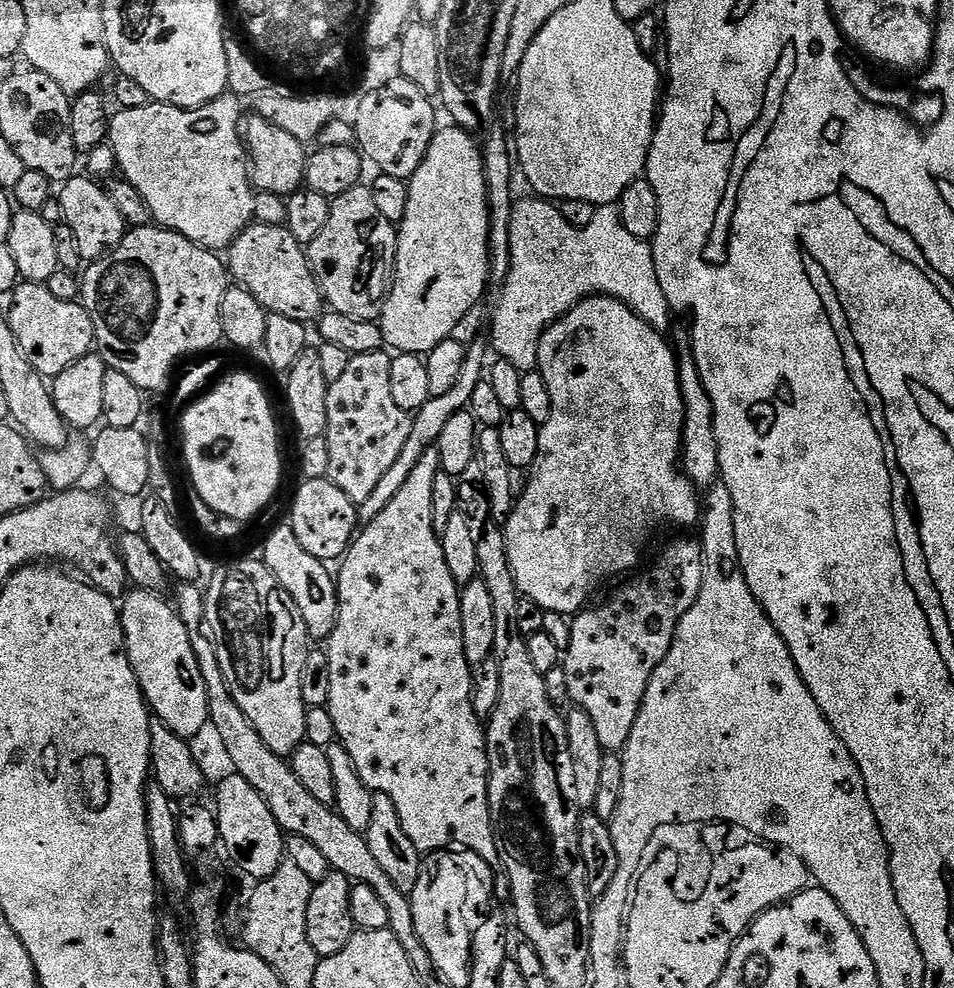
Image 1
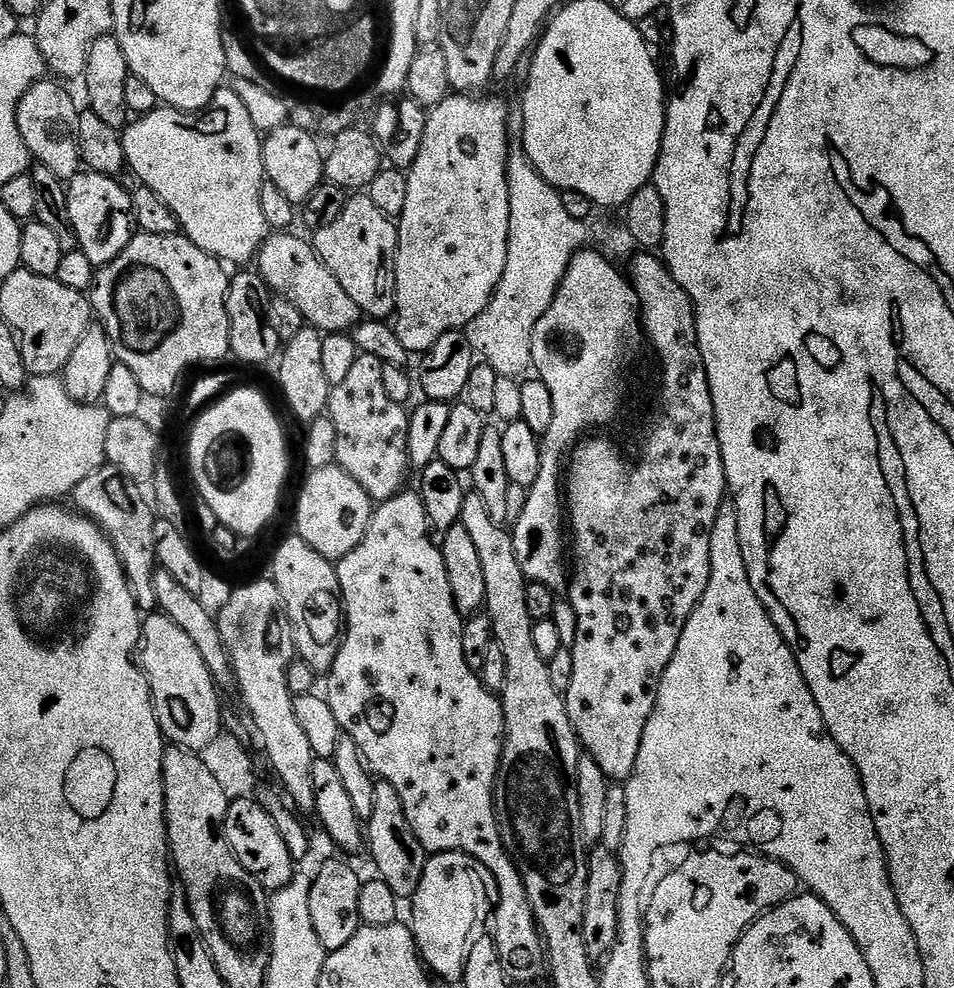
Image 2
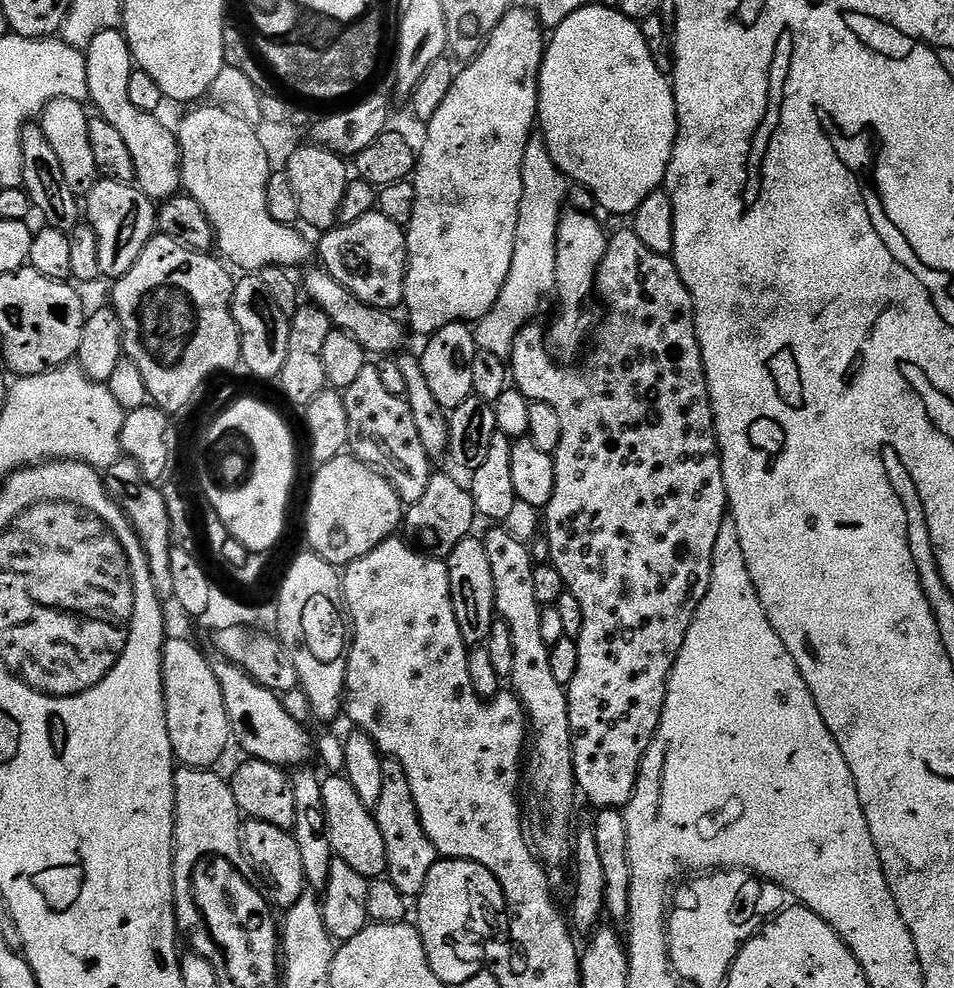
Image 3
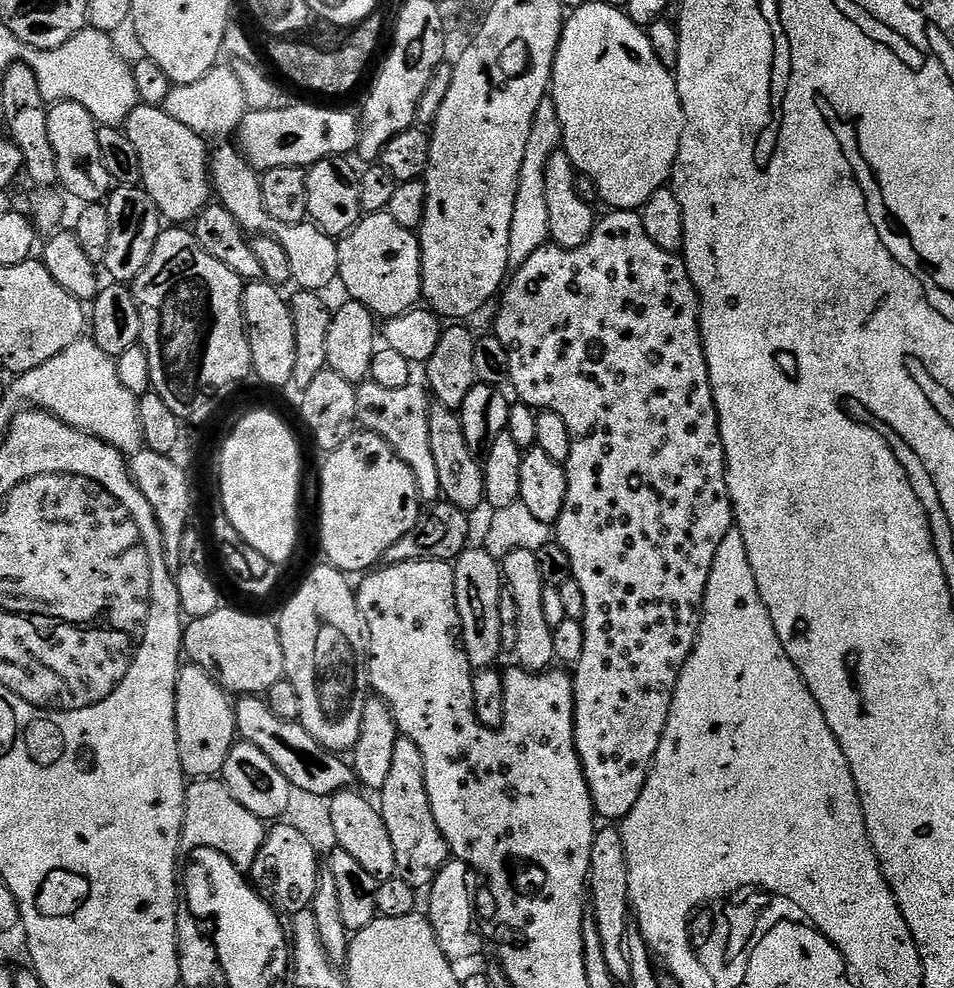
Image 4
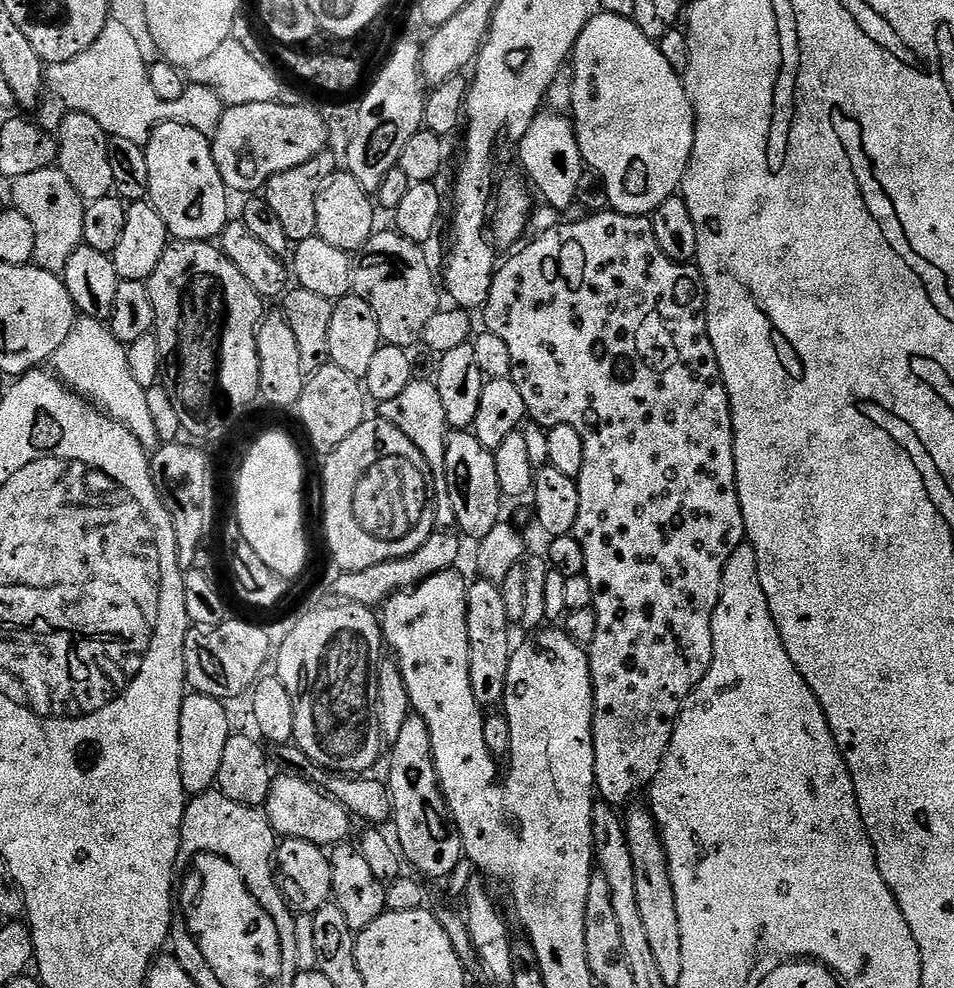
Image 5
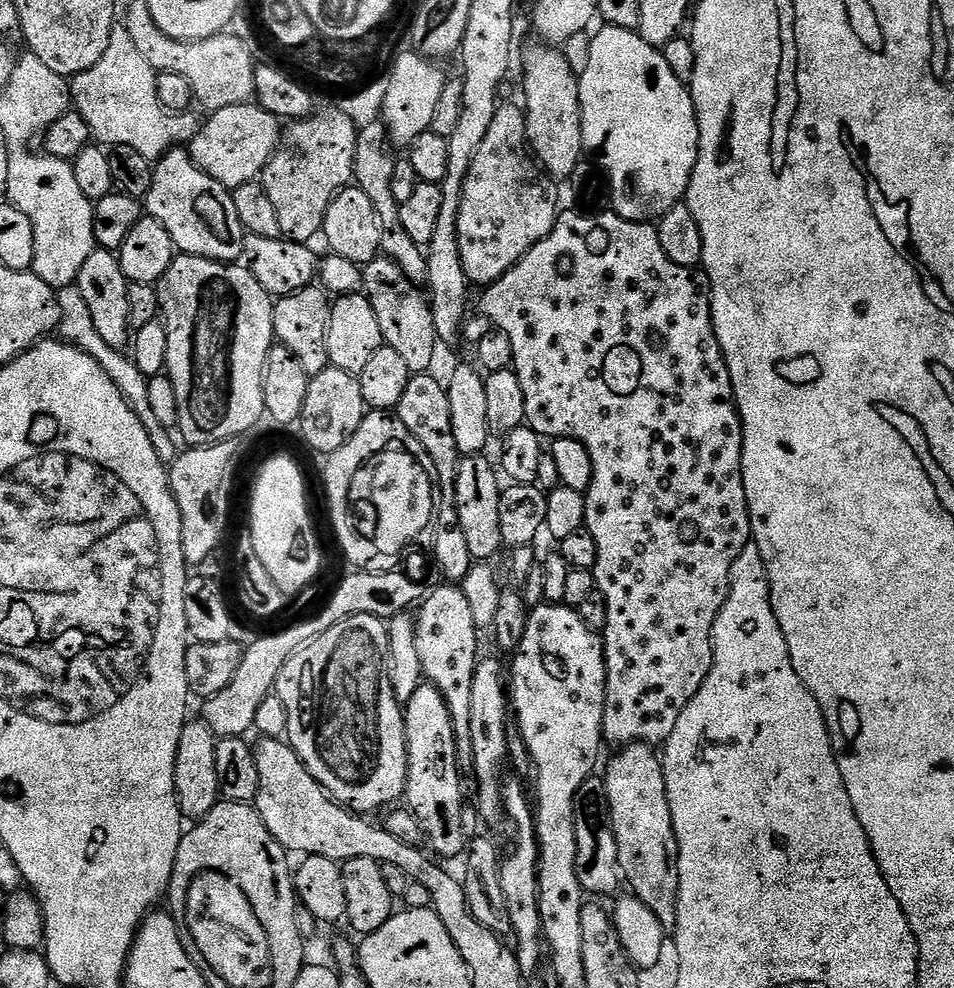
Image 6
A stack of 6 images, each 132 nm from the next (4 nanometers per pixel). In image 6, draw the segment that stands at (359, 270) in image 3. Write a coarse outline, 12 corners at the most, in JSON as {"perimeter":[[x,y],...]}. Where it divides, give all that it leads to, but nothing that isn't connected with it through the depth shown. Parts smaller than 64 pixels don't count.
{"perimeter":[[387,258],[363,265],[387,347],[409,373],[436,360],[427,295]]}

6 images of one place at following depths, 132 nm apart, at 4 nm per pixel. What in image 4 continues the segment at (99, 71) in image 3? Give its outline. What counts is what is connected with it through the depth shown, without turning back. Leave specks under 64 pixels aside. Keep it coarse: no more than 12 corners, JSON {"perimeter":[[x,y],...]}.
{"perimeter":[[163,107],[126,131],[161,217],[195,221],[214,196],[204,137]]}

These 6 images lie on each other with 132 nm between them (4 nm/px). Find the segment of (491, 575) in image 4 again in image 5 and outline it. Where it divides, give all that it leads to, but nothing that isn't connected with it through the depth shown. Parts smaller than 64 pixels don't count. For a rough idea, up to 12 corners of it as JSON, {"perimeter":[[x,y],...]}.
{"perimeter":[[500,585],[466,594],[470,690],[499,705],[514,651]]}

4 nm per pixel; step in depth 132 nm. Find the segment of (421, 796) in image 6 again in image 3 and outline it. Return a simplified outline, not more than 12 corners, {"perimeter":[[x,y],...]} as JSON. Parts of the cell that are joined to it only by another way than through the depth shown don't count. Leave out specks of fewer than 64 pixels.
{"perimeter":[[384,787],[374,809],[387,879],[419,897],[436,864],[410,790]]}

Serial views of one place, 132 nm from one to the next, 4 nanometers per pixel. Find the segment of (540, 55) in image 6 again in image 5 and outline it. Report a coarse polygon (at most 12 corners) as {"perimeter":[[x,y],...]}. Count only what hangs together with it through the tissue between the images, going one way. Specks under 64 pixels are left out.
{"perimeter":[[541,111],[518,141],[527,183],[552,208],[577,203],[576,126]]}

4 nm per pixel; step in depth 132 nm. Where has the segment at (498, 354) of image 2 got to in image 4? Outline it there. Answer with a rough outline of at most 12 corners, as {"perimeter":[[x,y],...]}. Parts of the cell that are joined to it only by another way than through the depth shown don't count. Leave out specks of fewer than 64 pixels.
{"perimeter":[[550,98],[534,114],[510,222],[509,265],[549,243],[546,162],[561,151]]}

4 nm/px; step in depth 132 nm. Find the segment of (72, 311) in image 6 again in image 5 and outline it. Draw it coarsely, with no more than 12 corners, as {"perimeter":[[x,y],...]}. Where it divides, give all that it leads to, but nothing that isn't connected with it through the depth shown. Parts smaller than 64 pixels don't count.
{"perimeter":[[77,317],[50,368],[127,428],[161,443],[145,388],[111,327]]}

